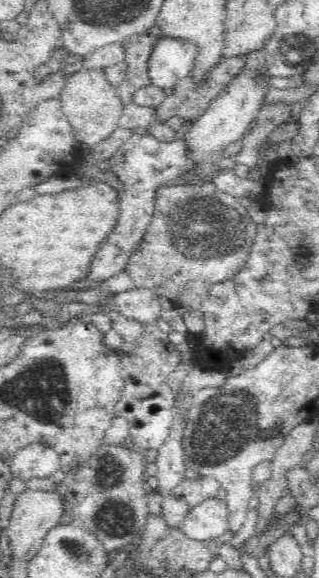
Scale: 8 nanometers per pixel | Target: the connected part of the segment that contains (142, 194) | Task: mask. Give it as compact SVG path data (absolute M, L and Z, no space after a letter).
M133 134L122 147L108 158L111 172L118 176L124 193L121 196L119 225L109 233L107 241L100 245L92 262L91 274L84 280L103 281L126 269L131 254L138 248L155 214L157 191L168 181L182 179L197 168L189 156L188 144L178 138L172 143L162 143L150 134Z

